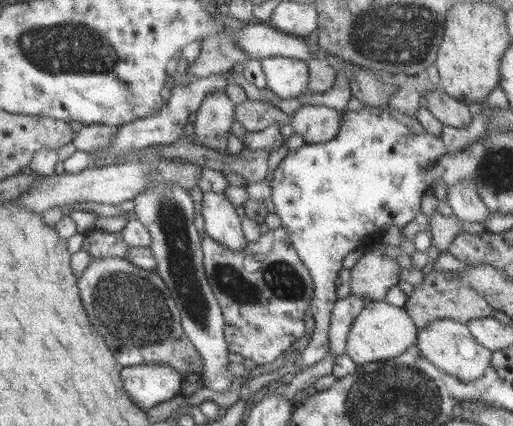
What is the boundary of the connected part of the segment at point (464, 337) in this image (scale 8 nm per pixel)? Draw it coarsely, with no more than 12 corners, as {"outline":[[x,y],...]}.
{"outline":[[466,324],[419,329],[429,362],[461,382],[483,378],[494,353]]}

